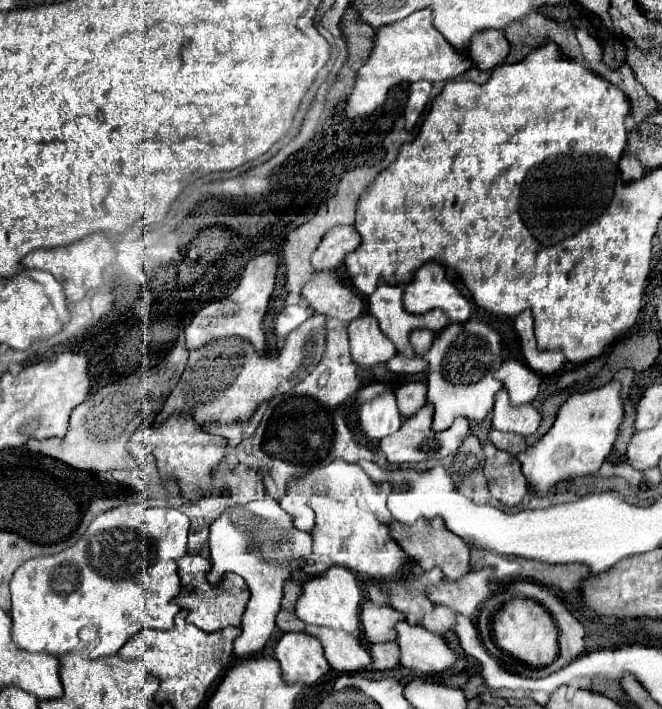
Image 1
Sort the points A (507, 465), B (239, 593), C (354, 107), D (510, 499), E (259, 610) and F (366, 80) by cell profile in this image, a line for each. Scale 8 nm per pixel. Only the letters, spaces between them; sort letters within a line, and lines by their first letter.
A D
B
C F
E

